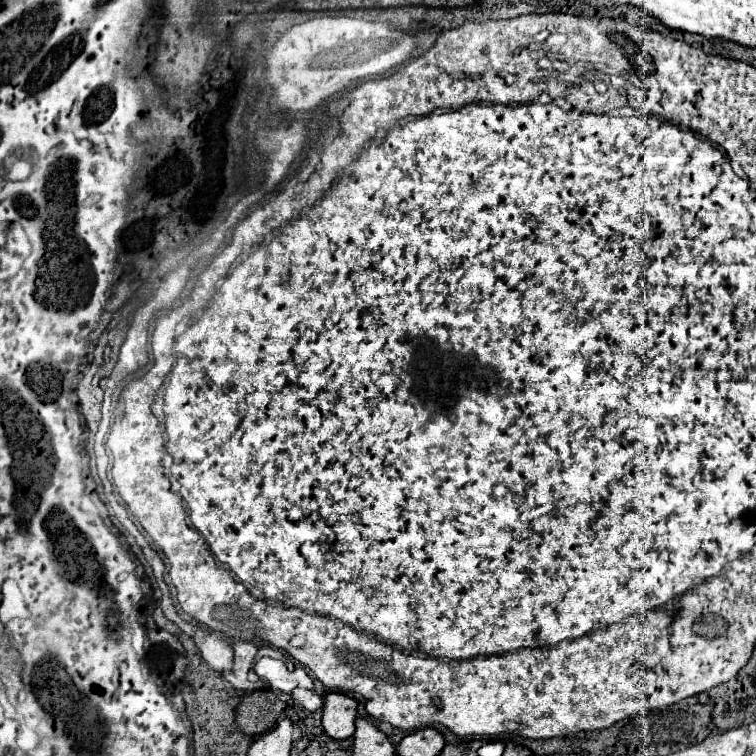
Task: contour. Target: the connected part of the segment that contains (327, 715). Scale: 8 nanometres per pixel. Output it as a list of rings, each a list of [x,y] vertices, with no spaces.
[[[343,693],[323,695],[323,729],[333,739],[349,739],[355,733],[357,701]]]

